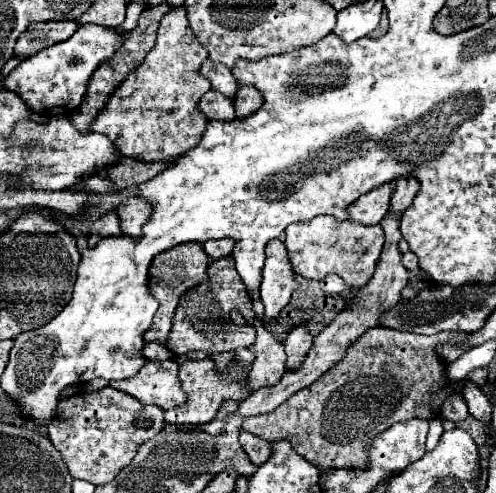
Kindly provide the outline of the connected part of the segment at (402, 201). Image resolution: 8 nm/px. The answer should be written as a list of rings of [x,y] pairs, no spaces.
[[[400,178],[394,182],[394,194],[392,194],[392,204],[390,204],[390,214],[404,214],[414,196],[418,192],[418,182],[414,178]]]

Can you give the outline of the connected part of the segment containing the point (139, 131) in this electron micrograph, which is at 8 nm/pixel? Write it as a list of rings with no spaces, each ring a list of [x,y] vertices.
[[[184,8],[172,10],[162,18],[156,44],[144,64],[108,96],[108,104],[92,120],[92,130],[108,136],[124,156],[136,160],[172,160],[186,154],[198,144],[208,122],[196,110],[196,100],[210,90],[210,82],[198,74],[206,58],[208,52],[196,40]]]

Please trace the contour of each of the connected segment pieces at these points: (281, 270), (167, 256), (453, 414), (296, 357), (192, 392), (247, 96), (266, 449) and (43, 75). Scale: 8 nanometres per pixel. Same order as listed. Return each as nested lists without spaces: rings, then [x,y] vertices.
[[[270,240],[266,246],[266,266],[262,272],[260,298],[264,304],[262,324],[270,324],[278,318],[282,308],[290,302],[292,292],[296,290],[294,272],[288,260],[288,252],[282,240]]]
[[[188,242],[188,244],[178,244],[176,248],[170,248],[162,254],[158,254],[152,264],[150,264],[150,282],[148,282],[148,290],[152,292],[152,296],[160,302],[158,310],[156,310],[156,316],[152,320],[152,326],[146,330],[144,334],[144,342],[160,342],[160,344],[166,344],[168,340],[168,332],[172,328],[172,316],[174,316],[174,310],[180,302],[180,296],[188,290],[188,288],[194,288],[196,284],[202,284],[208,274],[206,274],[206,268],[210,264],[210,258],[206,256],[206,252],[202,250],[202,244],[198,242]]]
[[[452,392],[452,396],[448,396],[442,404],[442,416],[452,420],[452,422],[458,422],[458,420],[464,420],[468,416],[468,406],[464,404],[464,398],[460,392]]]
[[[306,326],[292,328],[284,340],[284,348],[286,348],[286,356],[288,356],[286,370],[292,372],[292,370],[300,368],[300,364],[312,350],[312,344],[314,344],[314,336],[306,330]]]
[[[240,348],[240,350],[234,350],[234,366],[226,366],[222,372],[218,372],[216,364],[212,358],[204,358],[204,360],[188,360],[188,362],[182,362],[180,364],[180,382],[184,386],[184,392],[188,394],[188,400],[186,404],[178,406],[178,408],[172,408],[172,410],[166,410],[164,412],[164,418],[168,424],[206,424],[210,420],[214,420],[220,404],[224,400],[240,400],[244,398],[242,392],[244,392],[244,382],[246,382],[246,374],[248,374],[248,368],[254,360],[254,352],[250,348]]]
[[[240,86],[238,92],[236,92],[236,98],[234,98],[236,116],[238,118],[250,116],[252,112],[256,112],[262,106],[262,102],[264,102],[264,98],[262,98],[262,94],[256,88],[252,88],[252,86]]]
[[[244,430],[240,432],[240,444],[242,444],[244,452],[250,456],[250,460],[252,460],[256,466],[260,466],[262,462],[266,462],[266,460],[270,458],[270,454],[272,454],[270,442],[260,440],[258,436],[252,436],[252,434],[244,432]]]
[[[82,24],[78,30],[66,40],[56,46],[44,48],[42,52],[24,58],[4,80],[4,88],[18,92],[32,108],[34,112],[50,112],[50,106],[60,106],[58,112],[72,114],[88,88],[88,80],[96,72],[96,68],[120,48],[126,32],[118,32],[116,28],[98,26],[98,24]]]

